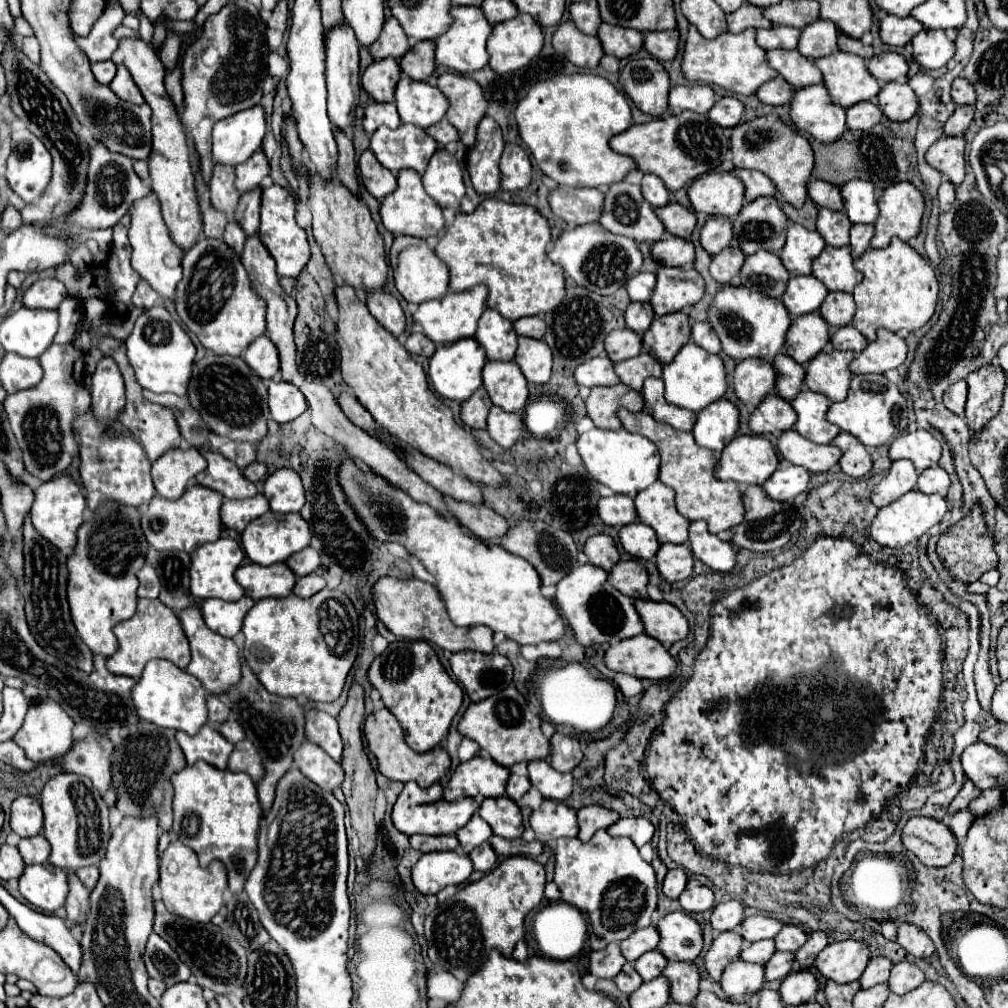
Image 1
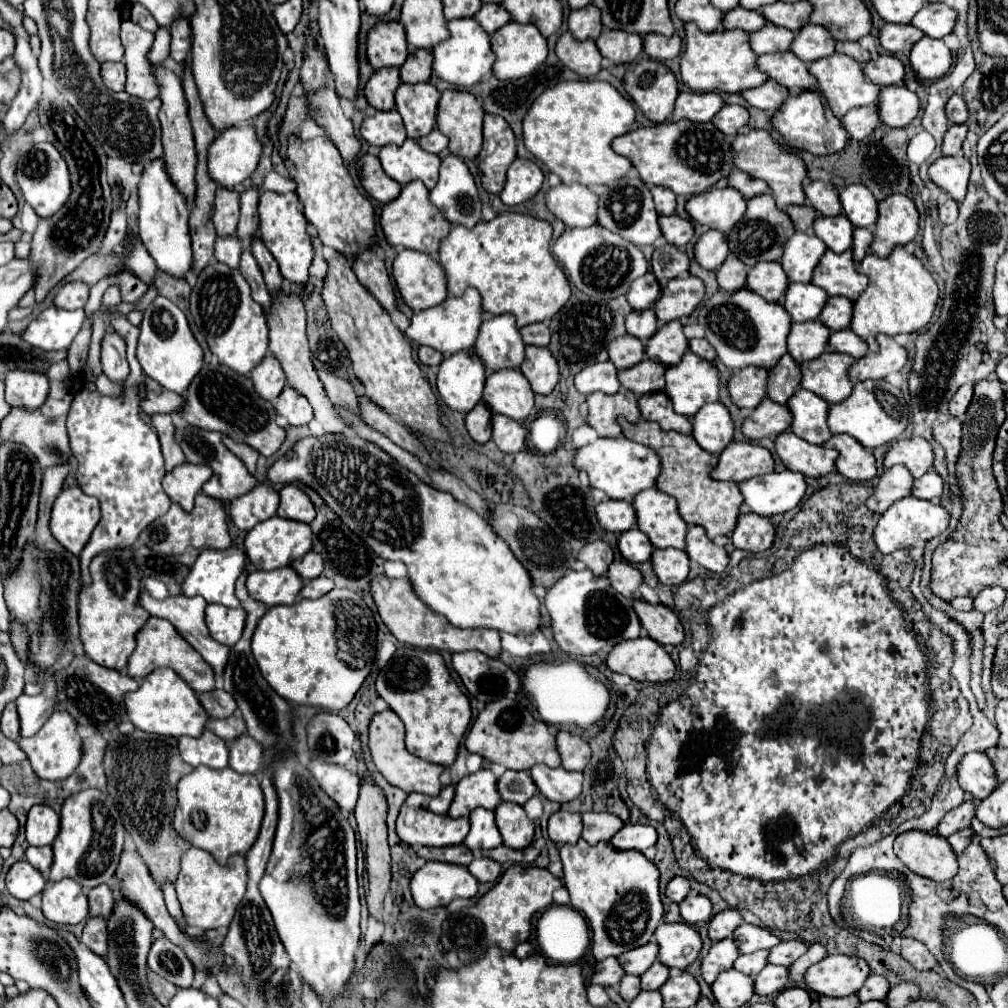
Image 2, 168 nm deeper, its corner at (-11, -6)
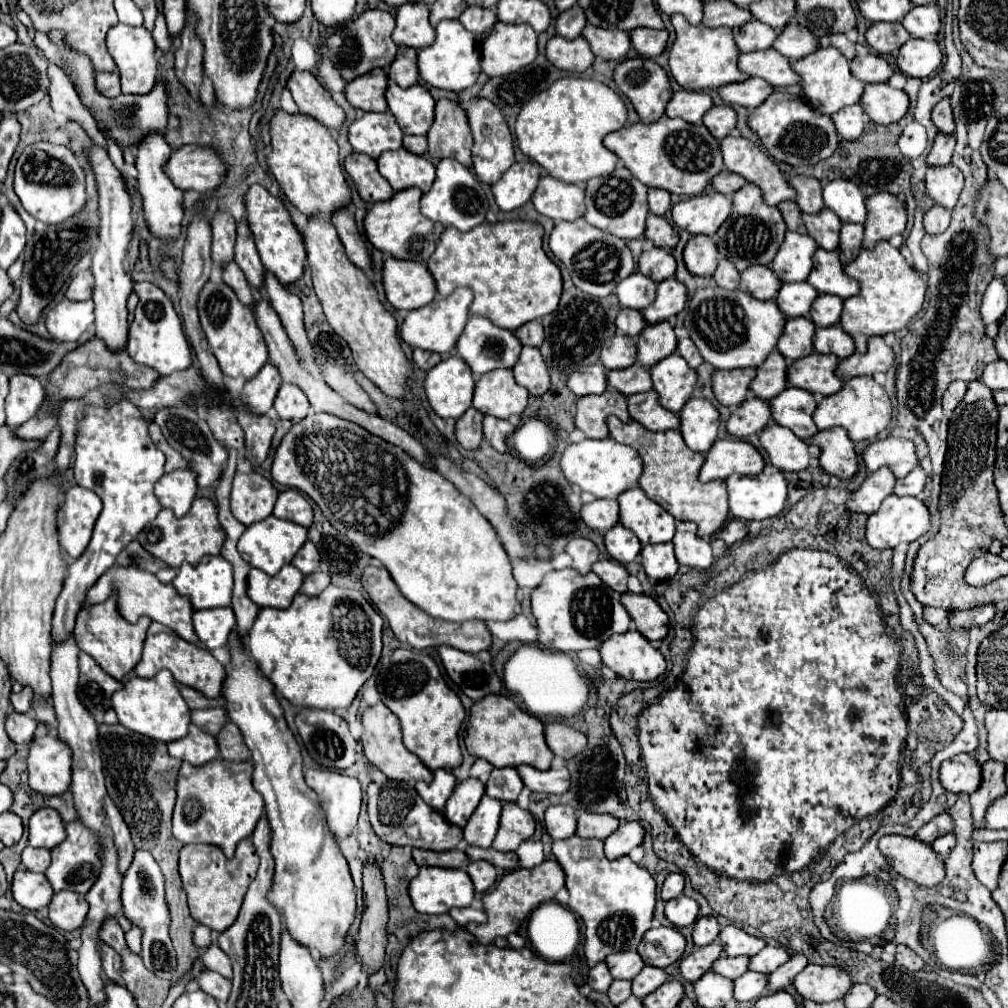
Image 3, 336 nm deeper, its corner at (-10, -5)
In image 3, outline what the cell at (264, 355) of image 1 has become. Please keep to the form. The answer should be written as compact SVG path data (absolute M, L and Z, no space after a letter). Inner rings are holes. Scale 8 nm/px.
M268 361L258 371L256 377L246 381L246 385L242 389L242 401L248 403L254 413L264 415L274 405L274 399L276 399L276 393L280 389L280 385L282 385L280 371Z

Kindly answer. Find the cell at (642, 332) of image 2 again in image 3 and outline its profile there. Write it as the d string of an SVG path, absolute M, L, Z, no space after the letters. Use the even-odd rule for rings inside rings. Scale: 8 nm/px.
M622 309L616 317L616 327L628 337L638 337L646 327L646 319L642 319L642 313L636 309Z

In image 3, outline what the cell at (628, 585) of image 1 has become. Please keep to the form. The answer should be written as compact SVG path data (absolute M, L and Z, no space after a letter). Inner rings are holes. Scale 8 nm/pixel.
M604 559L604 561L598 561L592 565L592 571L608 585L612 587L614 591L618 593L626 593L628 587L626 587L626 581L628 581L628 571L624 565L620 565L618 561L612 561L612 559Z

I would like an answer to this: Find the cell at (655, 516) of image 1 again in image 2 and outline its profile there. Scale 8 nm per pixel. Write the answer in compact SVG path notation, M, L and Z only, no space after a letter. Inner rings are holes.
M647 488L633 498L637 528L647 534L655 548L685 548L687 524L677 512L671 496Z

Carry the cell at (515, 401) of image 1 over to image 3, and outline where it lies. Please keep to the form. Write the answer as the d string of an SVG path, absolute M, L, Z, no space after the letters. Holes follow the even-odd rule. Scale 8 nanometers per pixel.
M490 371L490 375L480 375L474 389L474 407L498 419L510 419L512 415L522 415L528 405L528 391L520 387L512 371Z

